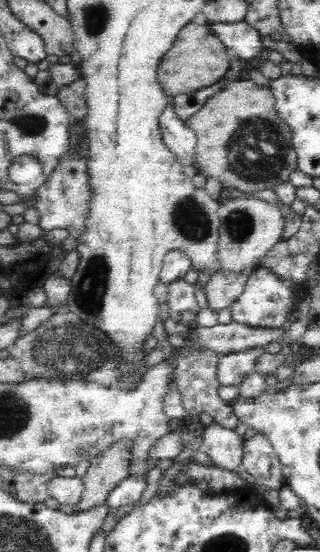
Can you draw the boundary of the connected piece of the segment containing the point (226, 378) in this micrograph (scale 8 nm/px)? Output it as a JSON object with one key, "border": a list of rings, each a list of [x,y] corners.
{"border":[[[252,347],[246,351],[232,351],[221,355],[218,362],[218,377],[222,385],[239,386],[242,380],[255,370],[256,362],[263,353],[263,347]]]}

